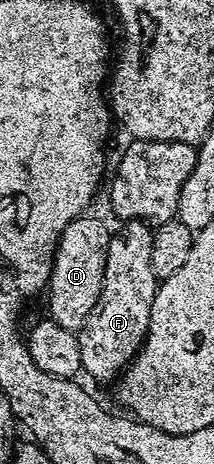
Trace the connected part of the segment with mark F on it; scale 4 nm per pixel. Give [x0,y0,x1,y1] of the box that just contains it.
[80,221,158,381]

